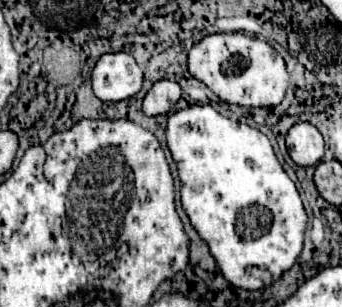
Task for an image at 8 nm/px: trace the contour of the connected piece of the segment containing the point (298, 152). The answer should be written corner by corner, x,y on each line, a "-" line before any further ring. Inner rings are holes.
298,122
288,130
286,148
298,166
314,166
324,156
322,134
310,122

